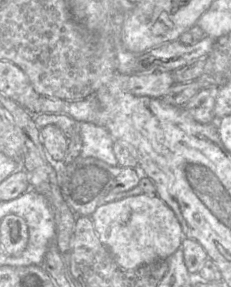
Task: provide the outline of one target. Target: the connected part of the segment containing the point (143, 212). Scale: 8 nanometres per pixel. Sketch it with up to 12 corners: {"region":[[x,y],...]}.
{"region":[[158,195],[104,203],[90,216],[126,270],[168,260],[186,238]]}

